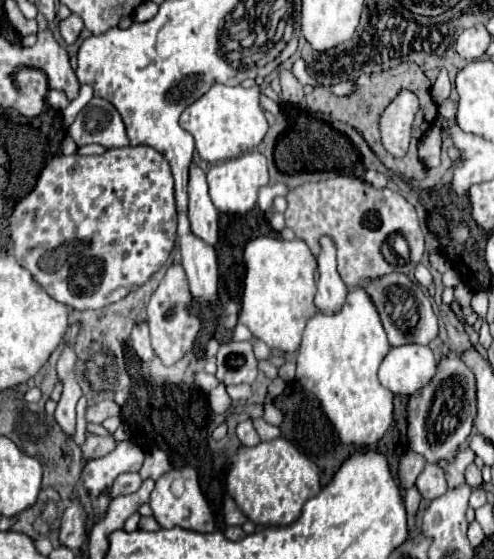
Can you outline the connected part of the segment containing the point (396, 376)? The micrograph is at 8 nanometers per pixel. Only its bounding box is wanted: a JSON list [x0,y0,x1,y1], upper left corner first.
[379,345,435,395]

